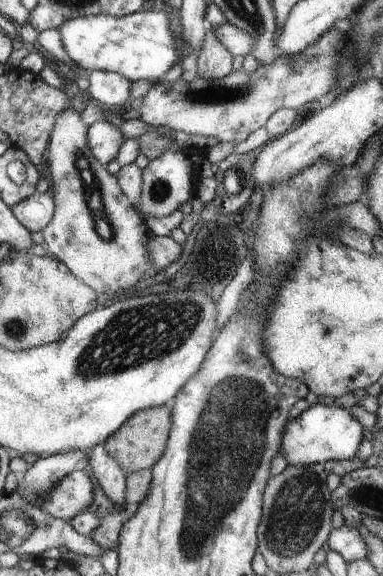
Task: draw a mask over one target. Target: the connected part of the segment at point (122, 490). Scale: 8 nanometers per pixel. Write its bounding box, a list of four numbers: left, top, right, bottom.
[87,444,126,506]

